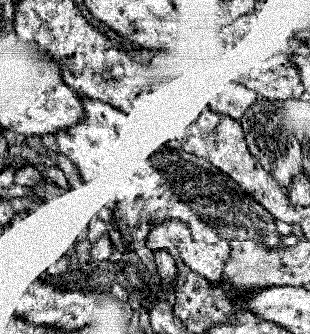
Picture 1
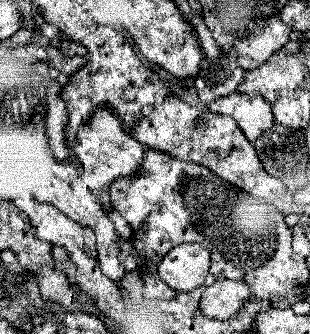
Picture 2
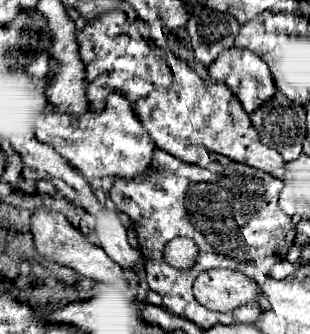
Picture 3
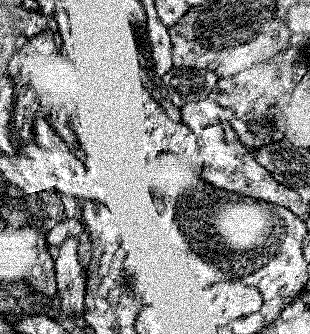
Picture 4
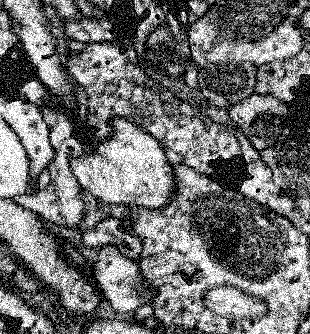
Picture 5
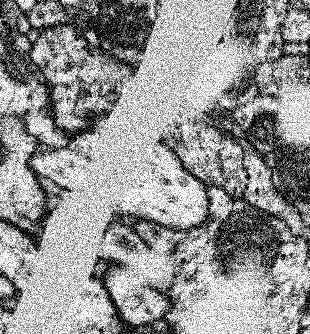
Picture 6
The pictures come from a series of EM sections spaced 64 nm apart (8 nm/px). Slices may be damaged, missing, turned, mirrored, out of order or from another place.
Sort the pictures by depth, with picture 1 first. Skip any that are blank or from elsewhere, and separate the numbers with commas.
1, 2, 3, 4, 5, 6

